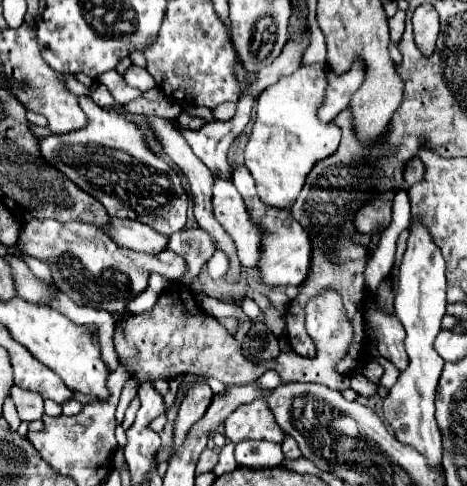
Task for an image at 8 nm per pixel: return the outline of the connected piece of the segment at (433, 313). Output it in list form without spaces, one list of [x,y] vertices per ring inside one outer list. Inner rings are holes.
[[[411,217],[407,249],[401,261],[399,283],[395,287],[395,315],[407,331],[405,351],[409,355],[407,369],[399,375],[397,383],[389,389],[389,395],[383,399],[383,413],[393,427],[395,437],[401,443],[413,445],[419,449],[431,463],[441,465],[441,431],[435,421],[435,395],[437,381],[443,369],[443,359],[433,347],[437,333],[441,331],[441,319],[445,315],[445,261],[439,253],[439,247],[431,241],[431,233],[419,217]]]

